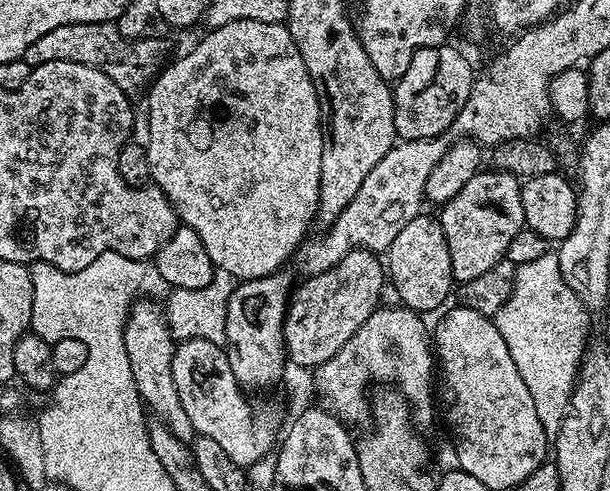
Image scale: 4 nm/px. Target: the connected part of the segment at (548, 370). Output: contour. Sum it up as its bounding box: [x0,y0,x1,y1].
[493,251,592,438]

